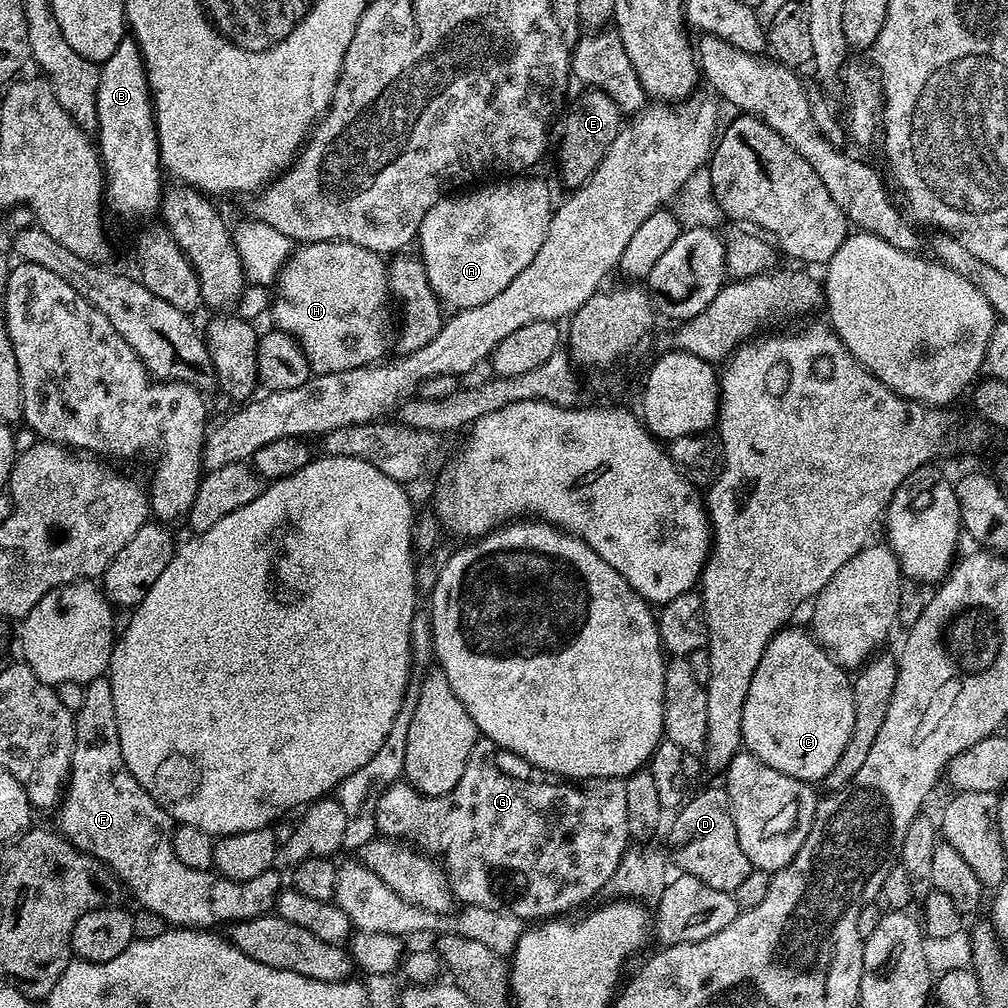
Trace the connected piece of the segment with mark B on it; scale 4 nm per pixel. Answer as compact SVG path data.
M135 40L118 42L118 50L99 65L98 126L94 133L104 170L104 199L109 213L124 220L156 216L160 210L162 165L156 133L156 109L148 87L148 70Z

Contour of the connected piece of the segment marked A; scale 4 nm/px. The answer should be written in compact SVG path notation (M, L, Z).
M526 177L506 178L503 184L492 184L465 196L449 195L430 206L426 218L422 218L418 233L418 259L424 264L430 286L445 305L453 304L451 307L456 310L482 306L482 302L490 302L490 298L502 294L502 290L506 290L506 286L510 286L510 282L514 282L514 278L518 278L518 274L534 262L550 226L554 199L542 181Z

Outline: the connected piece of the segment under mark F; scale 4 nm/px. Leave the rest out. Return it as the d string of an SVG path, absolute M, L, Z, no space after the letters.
M107 675L92 680L86 686L86 702L82 710L75 713L76 741L72 755L72 770L66 791L55 813L58 831L78 850L102 861L120 879L125 889L132 891L136 904L161 916L168 926L216 930L221 926L249 920L273 911L277 896L282 891L280 876L276 870L258 874L250 881L228 880L215 871L188 869L179 861L170 839L174 831L174 821L167 810L144 789L130 774L122 758L122 742L118 742L118 722L114 718L114 694Z

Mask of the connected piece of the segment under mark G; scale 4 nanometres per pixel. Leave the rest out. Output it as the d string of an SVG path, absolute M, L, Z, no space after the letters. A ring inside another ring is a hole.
M483 738L477 739L476 745L474 746L474 750L470 750L470 758L466 762L466 770L462 770L462 778L458 778L458 786L454 786L454 790L449 792L447 796L424 796L418 791L418 789L412 787L411 784L407 782L397 782L391 784L386 791L384 791L381 796L376 800L374 805L374 811L376 813L376 831L379 833L381 837L390 839L390 840L403 840L404 843L412 845L412 847L416 848L418 851L424 853L426 856L430 856L433 858L441 858L440 856L444 856L443 863L446 865L446 871L448 874L448 885L452 888L452 895L455 897L457 901L461 905L469 904L470 906L482 906L486 910L498 910L499 912L509 912L510 914L514 914L518 918L522 918L525 922L540 922L545 918L560 918L565 914L571 913L568 912L571 908L580 908L583 909L585 905L584 903L587 900L592 900L597 895L598 897L603 893L604 887L606 886L606 882L610 882L610 878L614 878L614 870L618 870L618 862L621 858L624 857L624 852L630 847L630 839L627 832L627 810L626 810L626 786L625 781L623 779L611 776L610 778L590 778L590 782L586 782L588 784L588 790L584 790L584 786L570 786L566 785L565 788L552 788L552 786L530 786L532 784L532 774L534 774L534 782L540 782L540 780L536 780L536 767L530 762L526 762L526 758L522 758L518 754L514 754L510 750L506 750L502 746L498 746L492 740L485 740ZM496 768L518 768L516 770L516 780L520 780L520 782L516 782L516 780L510 780L510 778L506 778L506 776L502 776ZM548 824L560 824L568 834L558 834L560 838L556 838L556 834L552 832L548 832L546 828L548 828Z

